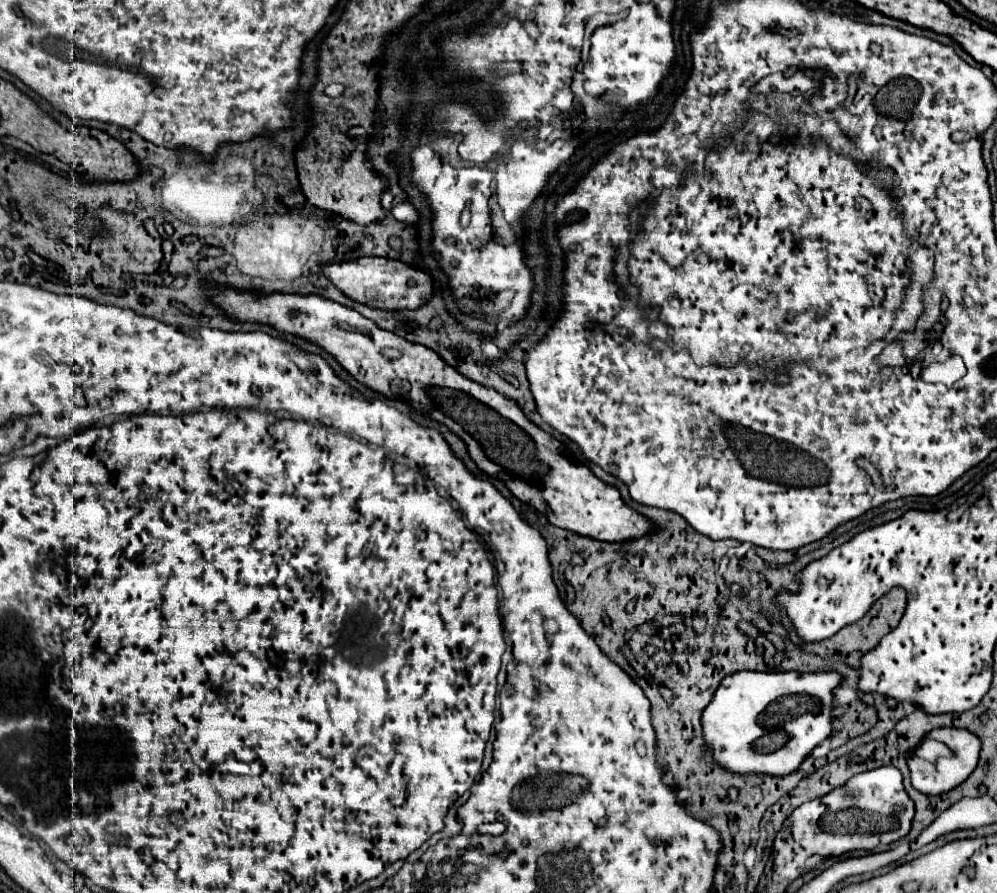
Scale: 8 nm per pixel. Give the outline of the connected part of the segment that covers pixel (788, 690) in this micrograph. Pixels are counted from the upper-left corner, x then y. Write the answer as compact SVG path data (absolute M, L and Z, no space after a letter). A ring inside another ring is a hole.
M736 671L722 679L720 687L716 689L712 701L702 711L702 731L704 731L704 745L706 755L712 757L712 763L722 767L734 775L772 775L784 777L800 767L800 763L810 755L810 751L830 735L830 719L832 719L832 689L840 685L838 673L818 671L818 673L798 673L798 671L774 671L774 673L760 673L760 671ZM782 731L788 735L788 741L780 747L780 751L772 753L754 753L752 743L762 737L764 733Z

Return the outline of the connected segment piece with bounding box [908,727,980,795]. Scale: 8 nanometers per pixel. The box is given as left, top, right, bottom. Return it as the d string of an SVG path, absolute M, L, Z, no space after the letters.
M946 727L934 729L928 737L946 743L946 745L954 751L954 757L952 757L952 759L940 759L940 761L936 763L936 767L934 767L934 765L930 765L928 761L922 761L922 759L918 759L916 755L912 755L912 757L908 759L910 779L912 779L912 785L914 785L916 791L920 791L920 793L924 793L924 795L942 795L942 793L958 787L962 781L966 781L968 775L976 769L978 753L980 753L980 739L978 739L974 733L966 731L966 729L946 729Z

